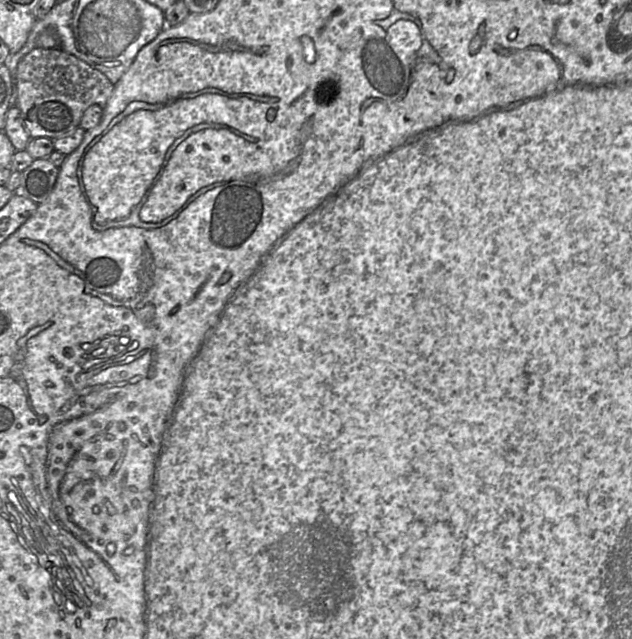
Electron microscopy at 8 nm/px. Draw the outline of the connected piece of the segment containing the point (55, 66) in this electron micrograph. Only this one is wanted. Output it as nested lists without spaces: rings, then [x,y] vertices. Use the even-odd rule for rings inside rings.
[[[35,48],[17,65],[16,106],[31,138],[55,140],[72,134],[84,111],[93,104],[103,108],[113,90],[114,84],[102,72],[59,48]]]

